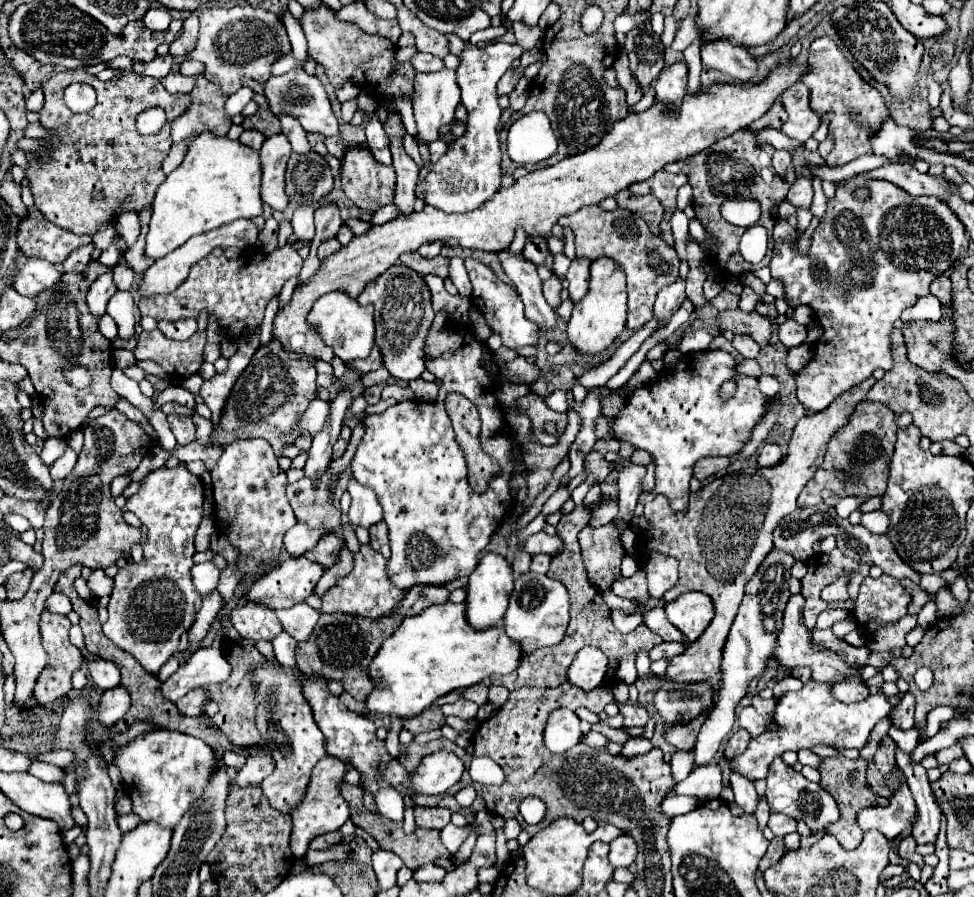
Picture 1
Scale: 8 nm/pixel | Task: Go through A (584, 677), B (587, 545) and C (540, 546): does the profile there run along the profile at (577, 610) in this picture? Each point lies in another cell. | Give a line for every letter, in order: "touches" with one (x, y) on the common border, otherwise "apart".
A: touches (600, 649)
B: touches (583, 561)
C: touches (563, 545)

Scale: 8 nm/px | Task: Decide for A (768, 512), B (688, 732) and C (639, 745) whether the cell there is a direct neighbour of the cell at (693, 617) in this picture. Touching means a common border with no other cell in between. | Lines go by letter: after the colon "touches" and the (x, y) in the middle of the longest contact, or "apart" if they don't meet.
A: touches (708, 597)
B: apart
C: apart

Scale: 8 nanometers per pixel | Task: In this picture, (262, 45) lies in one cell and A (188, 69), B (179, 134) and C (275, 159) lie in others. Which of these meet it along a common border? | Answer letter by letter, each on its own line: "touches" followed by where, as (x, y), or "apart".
A: touches (201, 62)
B: touches (216, 85)
C: apart

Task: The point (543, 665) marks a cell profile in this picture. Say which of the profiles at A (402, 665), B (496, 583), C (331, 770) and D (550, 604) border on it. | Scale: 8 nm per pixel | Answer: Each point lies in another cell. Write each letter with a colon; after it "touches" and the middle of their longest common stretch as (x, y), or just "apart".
A: touches (511, 671)
B: apart
C: apart
D: touches (540, 649)

